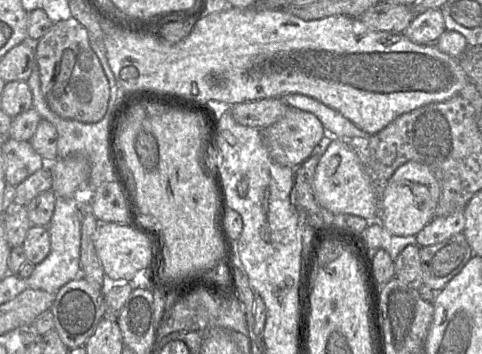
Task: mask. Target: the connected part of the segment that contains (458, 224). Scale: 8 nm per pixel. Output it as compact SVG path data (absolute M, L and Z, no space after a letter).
M457 211L444 217L434 217L416 235L417 245L427 247L440 243L455 234L463 233L464 227L464 211Z

